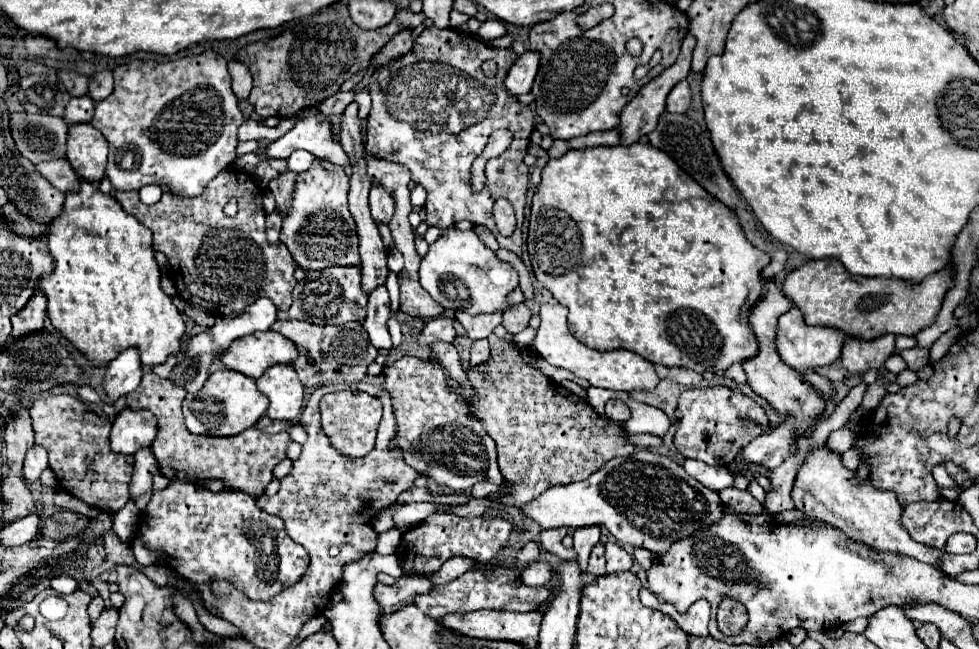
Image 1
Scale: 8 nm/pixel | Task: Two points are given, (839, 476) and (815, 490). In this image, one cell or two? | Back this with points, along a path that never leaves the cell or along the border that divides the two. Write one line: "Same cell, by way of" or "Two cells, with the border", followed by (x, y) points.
Same cell, by way of (824, 480)

